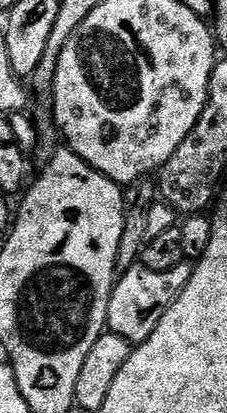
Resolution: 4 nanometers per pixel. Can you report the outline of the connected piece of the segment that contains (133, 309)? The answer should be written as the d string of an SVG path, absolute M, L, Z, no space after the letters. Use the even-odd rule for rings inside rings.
M184 260L169 272L149 272L149 268L145 268L142 264L136 264L133 268L122 271L109 296L107 330L133 344L149 340L161 316L169 312L177 296L181 296L181 292L189 284L192 269L192 263Z

